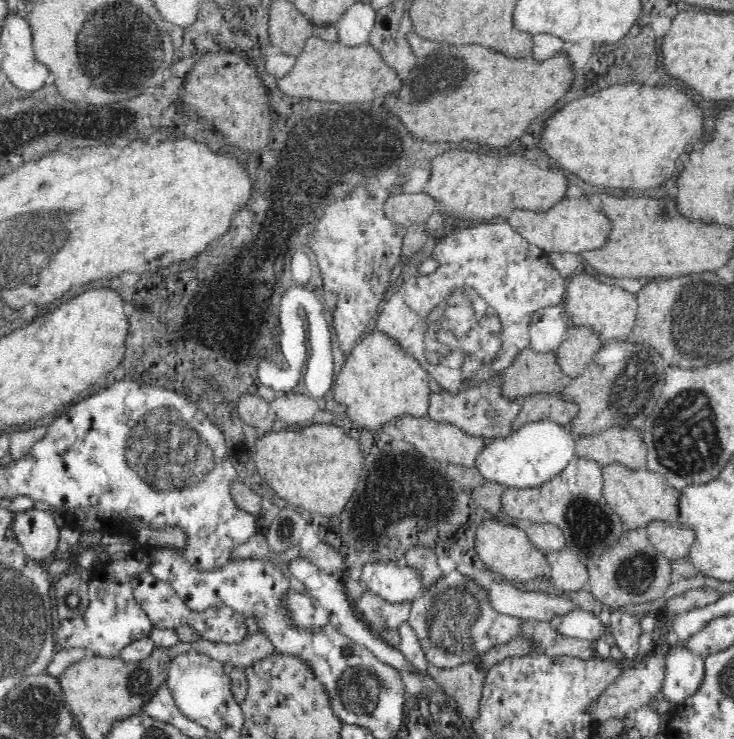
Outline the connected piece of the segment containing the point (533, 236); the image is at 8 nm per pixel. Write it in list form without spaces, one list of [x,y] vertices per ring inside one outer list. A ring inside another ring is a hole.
[[[564,197],[558,204],[544,211],[532,209],[516,209],[508,218],[510,224],[518,229],[518,233],[526,237],[544,252],[571,252],[582,254],[602,248],[614,230],[612,217],[602,208],[592,206],[584,199],[570,199]]]

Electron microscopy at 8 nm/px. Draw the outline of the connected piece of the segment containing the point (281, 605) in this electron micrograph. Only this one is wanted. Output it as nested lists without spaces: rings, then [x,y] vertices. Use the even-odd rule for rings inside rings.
[[[288,588],[277,605],[290,629],[316,634],[330,625],[329,612],[310,594]]]

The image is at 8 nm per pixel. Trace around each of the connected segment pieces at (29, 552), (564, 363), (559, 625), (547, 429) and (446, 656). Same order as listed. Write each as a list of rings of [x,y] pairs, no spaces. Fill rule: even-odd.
[[[42,508],[16,510],[8,522],[8,538],[12,536],[27,557],[39,562],[55,552],[59,534],[53,516]]]
[[[571,324],[566,333],[566,338],[557,348],[557,359],[564,372],[571,378],[582,374],[590,364],[593,356],[600,350],[604,342],[600,333],[592,326]]]
[[[580,610],[578,612],[572,612],[566,618],[552,620],[551,626],[554,626],[554,628],[565,635],[592,642],[600,639],[600,636],[606,630],[606,625],[593,613],[586,613]]]
[[[554,419],[526,423],[509,435],[495,436],[484,444],[475,458],[477,468],[488,481],[503,486],[527,487],[556,476],[575,457],[576,435],[568,425]]]
[[[456,569],[442,580],[436,579],[426,585],[410,603],[408,625],[414,631],[428,664],[441,669],[480,664],[480,660],[494,650],[510,645],[525,633],[527,620],[524,617],[499,611],[494,606],[490,587],[482,586]]]

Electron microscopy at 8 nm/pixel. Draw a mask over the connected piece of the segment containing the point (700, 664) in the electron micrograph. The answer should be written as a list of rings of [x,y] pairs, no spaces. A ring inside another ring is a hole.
[[[682,646],[669,648],[668,655],[670,667],[662,692],[667,700],[680,704],[704,684],[705,660]]]

